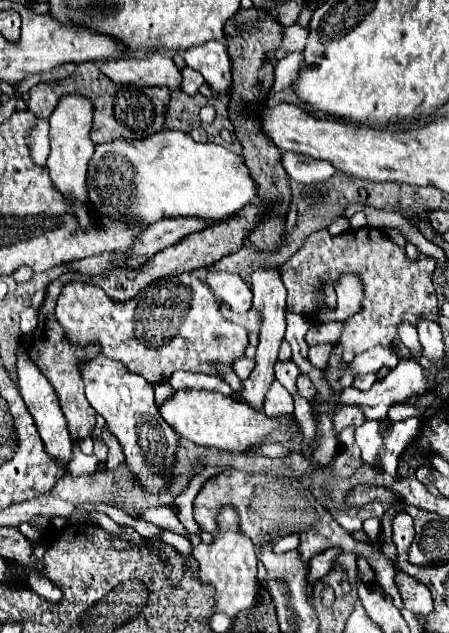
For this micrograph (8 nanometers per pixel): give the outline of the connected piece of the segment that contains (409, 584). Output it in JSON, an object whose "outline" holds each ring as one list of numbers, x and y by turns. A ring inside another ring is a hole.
{"outline":[[396,576,396,584,406,610,422,616,432,612,432,596,430,596,430,590,426,590,426,586,418,584,410,576]]}

